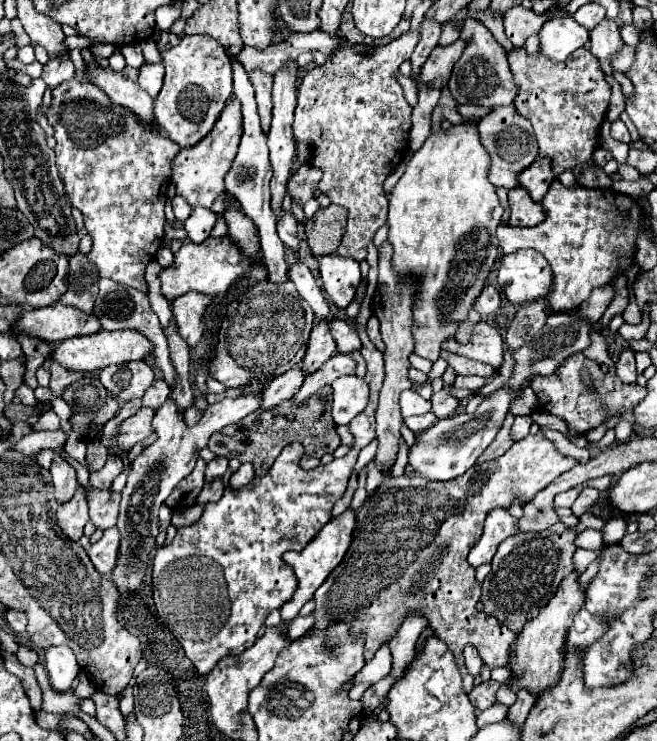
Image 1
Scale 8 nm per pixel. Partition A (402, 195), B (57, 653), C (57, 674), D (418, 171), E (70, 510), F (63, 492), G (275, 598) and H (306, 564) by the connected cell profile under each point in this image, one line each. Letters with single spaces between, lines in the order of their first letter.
A D
B C
E
F
G
H

